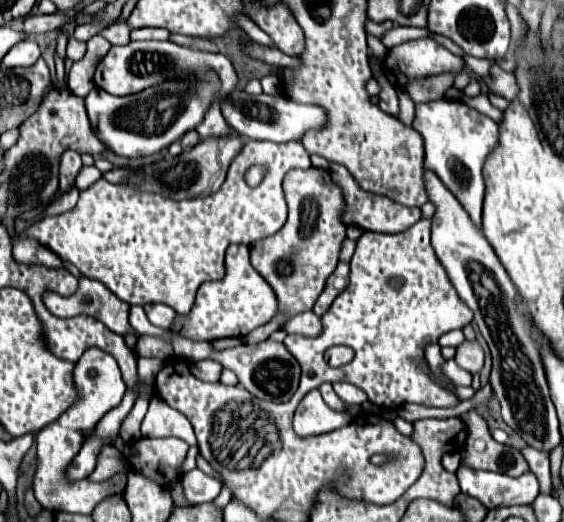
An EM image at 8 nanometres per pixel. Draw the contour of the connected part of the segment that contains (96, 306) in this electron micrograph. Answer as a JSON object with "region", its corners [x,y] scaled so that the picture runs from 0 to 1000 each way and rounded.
{"region":[[[142,533],[142,548],[128,571],[113,567],[78,567],[78,582],[96,605],[121,609],[135,602],[156,602],[181,621],[188,621],[199,636],[223,644],[241,640],[227,617],[230,586],[206,571],[184,544],[156,533]]]}

